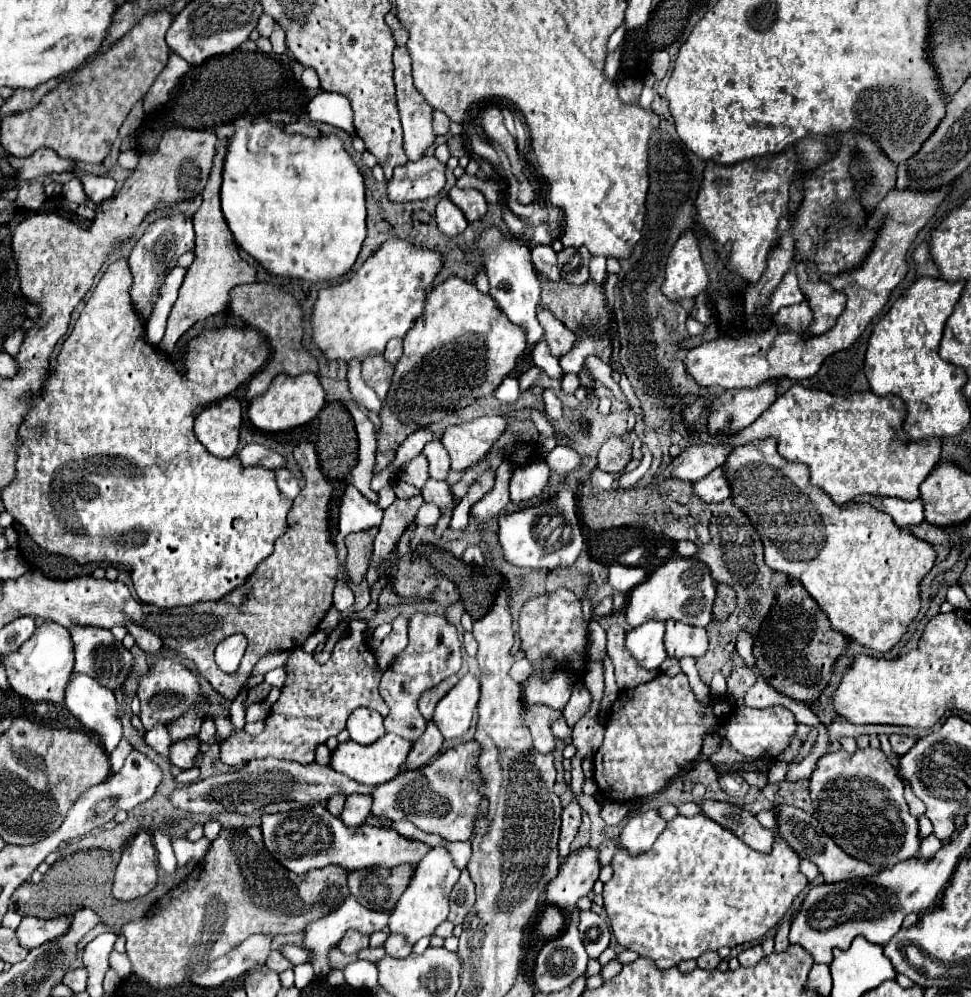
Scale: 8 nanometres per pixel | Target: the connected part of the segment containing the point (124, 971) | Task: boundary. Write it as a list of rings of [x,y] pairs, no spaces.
[[[111,951],[111,969],[121,977],[121,979],[127,979],[131,975],[131,961],[125,953],[119,953],[119,951]]]

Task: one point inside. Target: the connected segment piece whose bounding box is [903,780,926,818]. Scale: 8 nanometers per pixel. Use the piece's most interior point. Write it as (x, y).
(917, 808)

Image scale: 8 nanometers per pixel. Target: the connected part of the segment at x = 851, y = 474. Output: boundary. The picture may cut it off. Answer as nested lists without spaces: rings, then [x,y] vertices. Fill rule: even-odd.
[[[793,385],[765,411],[765,415],[761,415],[761,419],[757,419],[757,423],[729,437],[725,443],[729,451],[723,445],[695,443],[673,459],[667,471],[671,479],[695,483],[725,463],[735,447],[757,439],[775,439],[779,455],[787,461],[809,465],[811,483],[825,489],[837,505],[845,505],[863,493],[917,499],[919,485],[941,459],[943,441],[941,437],[909,441],[902,428],[905,415],[905,403],[899,397],[877,397],[865,391],[849,399],[837,399],[823,391],[809,391],[801,385]],[[921,443],[925,443],[925,447],[921,447]]]

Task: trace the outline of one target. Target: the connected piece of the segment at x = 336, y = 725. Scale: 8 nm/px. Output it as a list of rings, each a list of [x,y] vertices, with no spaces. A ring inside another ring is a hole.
[[[349,621],[349,635],[343,635],[337,641],[331,659],[323,665],[317,663],[311,653],[295,649],[285,665],[287,681],[281,689],[281,697],[265,719],[265,731],[255,737],[237,733],[229,741],[221,743],[221,763],[241,765],[253,759],[275,757],[309,765],[315,761],[317,745],[323,745],[329,737],[339,735],[345,729],[345,721],[353,709],[369,707],[385,717],[389,707],[379,695],[379,679],[383,669],[379,667],[373,651],[367,647],[363,629],[367,629],[365,621]]]

